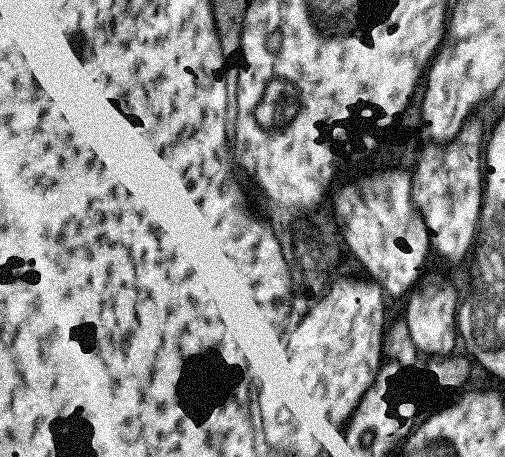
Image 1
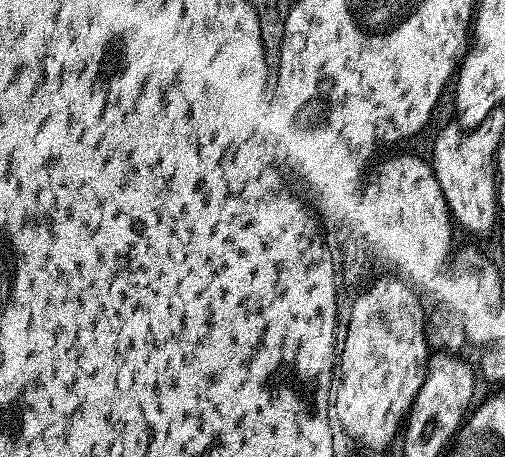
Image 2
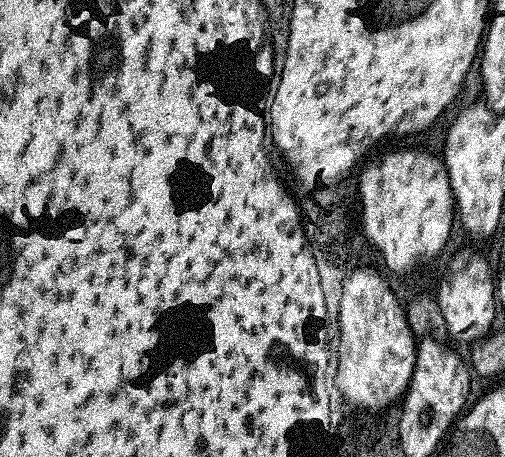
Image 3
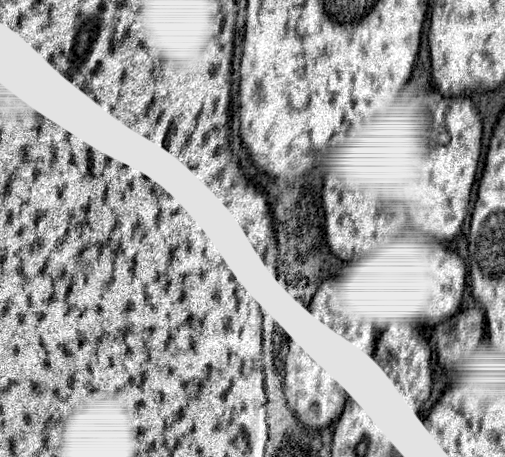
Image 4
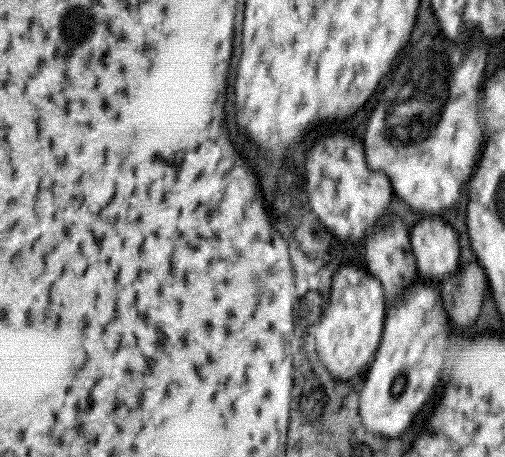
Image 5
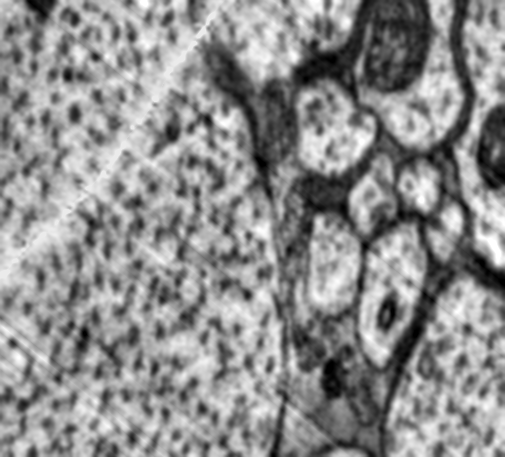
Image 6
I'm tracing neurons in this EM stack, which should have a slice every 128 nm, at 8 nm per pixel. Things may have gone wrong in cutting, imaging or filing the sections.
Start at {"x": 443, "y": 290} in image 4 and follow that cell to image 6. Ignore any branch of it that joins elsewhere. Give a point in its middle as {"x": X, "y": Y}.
{"x": 420, "y": 182}

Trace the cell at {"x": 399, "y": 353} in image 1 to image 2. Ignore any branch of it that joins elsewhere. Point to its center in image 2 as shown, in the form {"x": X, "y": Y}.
{"x": 444, "y": 331}

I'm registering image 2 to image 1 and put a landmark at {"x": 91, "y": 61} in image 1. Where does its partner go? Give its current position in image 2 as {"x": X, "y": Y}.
{"x": 128, "y": 75}

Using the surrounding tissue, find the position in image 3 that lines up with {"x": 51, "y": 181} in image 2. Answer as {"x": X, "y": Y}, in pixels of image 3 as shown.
{"x": 56, "y": 190}

